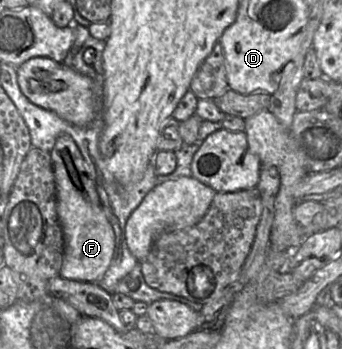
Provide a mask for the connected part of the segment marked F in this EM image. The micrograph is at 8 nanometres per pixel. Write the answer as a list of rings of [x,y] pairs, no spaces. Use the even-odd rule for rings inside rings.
[[[61,134],[49,152],[56,185],[56,210],[64,236],[64,257],[60,277],[82,282],[98,282],[108,270],[115,251],[115,233],[97,191],[97,181],[89,174],[80,149],[68,134]]]

